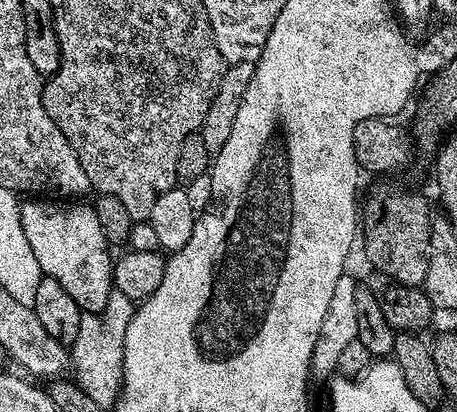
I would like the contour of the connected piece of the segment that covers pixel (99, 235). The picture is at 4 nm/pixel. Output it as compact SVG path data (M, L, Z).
M32 197L27 201L21 202L20 205L20 220L22 221L22 233L26 233L26 241L30 241L30 249L34 249L34 258L38 260L41 272L47 278L58 281L58 285L62 285L62 289L66 289L66 293L70 293L70 297L74 297L74 301L78 304L81 312L102 312L104 307L107 305L110 295L114 290L112 286L112 265L114 262L113 252L110 250L110 244L106 233L102 233L102 221L98 221L98 213L96 212L95 206L89 205L88 207L84 204L84 201L53 201L48 197Z

